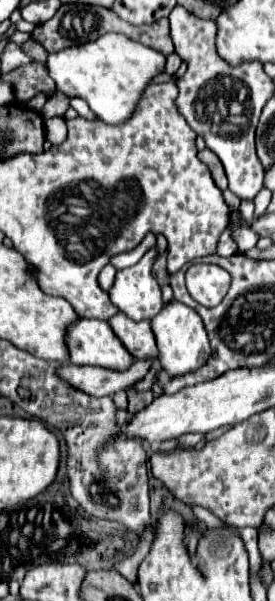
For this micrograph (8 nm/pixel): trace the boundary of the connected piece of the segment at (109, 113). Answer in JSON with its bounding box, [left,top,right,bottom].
[46,34,164,124]

